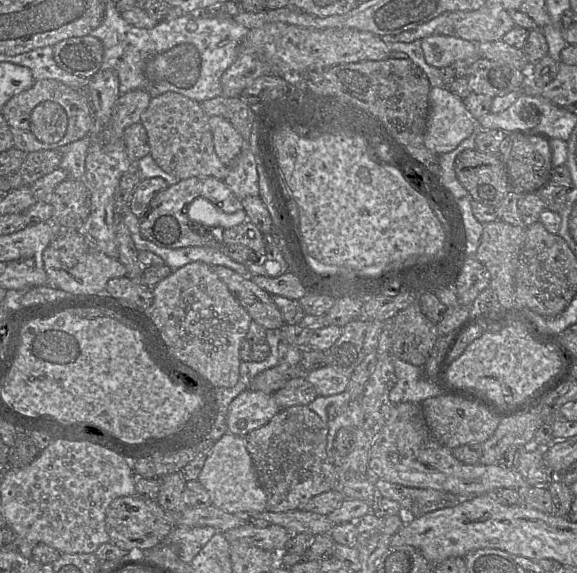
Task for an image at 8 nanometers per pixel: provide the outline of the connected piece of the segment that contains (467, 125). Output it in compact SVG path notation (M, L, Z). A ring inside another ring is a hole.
M432 87L429 92L429 113L424 134L424 144L436 155L454 150L475 129L476 121L466 109L464 101L453 95L448 87Z

